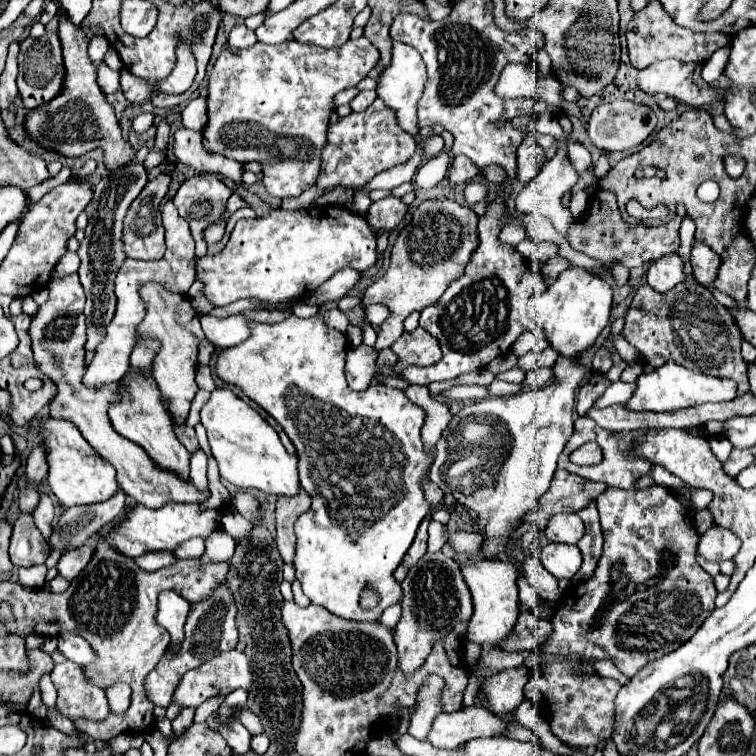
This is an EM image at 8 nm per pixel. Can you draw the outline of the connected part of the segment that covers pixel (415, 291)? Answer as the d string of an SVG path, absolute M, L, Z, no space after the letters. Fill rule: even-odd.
M429 200L423 202L415 212L413 220L401 230L391 250L389 270L367 286L363 304L385 304L391 316L383 322L377 334L375 350L389 348L403 334L403 320L411 312L421 312L425 306L433 306L447 286L461 278L473 252L479 246L477 234L479 216L453 200Z

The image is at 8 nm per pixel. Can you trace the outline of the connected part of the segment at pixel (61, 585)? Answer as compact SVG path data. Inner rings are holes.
M53 578L51 582L45 582L43 586L41 586L41 590L45 590L45 592L55 592L55 594L59 594L59 592L65 592L65 588L69 586L69 582L67 580L63 580L63 578Z

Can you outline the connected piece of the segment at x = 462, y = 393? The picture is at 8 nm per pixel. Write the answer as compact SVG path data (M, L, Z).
M453 386L441 394L443 398L451 400L475 400L475 398L487 398L489 396L489 386Z

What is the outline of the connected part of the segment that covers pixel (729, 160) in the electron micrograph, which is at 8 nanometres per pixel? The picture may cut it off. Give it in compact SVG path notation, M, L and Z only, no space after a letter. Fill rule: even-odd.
M725 156L725 170L731 178L741 176L741 170L745 168L745 160L737 158L737 156Z

